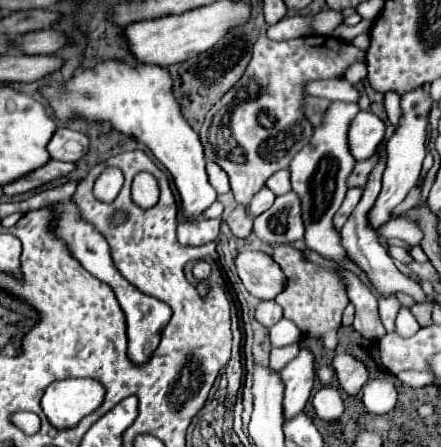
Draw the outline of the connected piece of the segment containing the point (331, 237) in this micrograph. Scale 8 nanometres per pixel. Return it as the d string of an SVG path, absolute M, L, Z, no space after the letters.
M332 102L322 120L322 126L314 130L314 136L310 138L310 142L290 162L290 182L292 182L292 190L300 198L302 220L306 228L304 244L316 250L320 256L334 260L338 264L352 262L348 258L346 248L342 248L342 238L340 238L340 232L334 228L332 218L342 206L344 194L348 190L346 182L356 164L348 146L348 126L358 110L360 110L358 104Z

